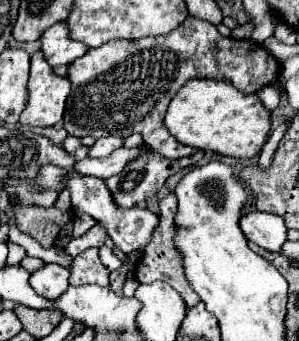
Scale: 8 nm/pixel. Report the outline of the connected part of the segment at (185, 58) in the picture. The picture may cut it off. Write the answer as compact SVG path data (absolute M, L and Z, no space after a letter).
M186 17L186 21L184 21L182 25L178 25L174 31L170 31L168 35L144 37L144 39L136 39L136 41L114 39L114 41L108 41L106 45L96 47L96 49L88 49L88 53L86 53L84 57L72 61L72 63L68 65L68 79L70 79L70 83L72 83L72 91L70 91L70 97L68 97L68 101L66 101L64 129L68 131L68 135L74 135L74 137L86 137L86 135L90 135L90 137L94 137L94 139L100 139L100 137L106 137L106 135L118 135L118 137L124 139L124 137L128 137L128 135L132 135L132 133L140 133L142 139L146 139L148 145L162 147L162 155L164 155L164 157L168 157L168 159L188 157L188 155L192 155L192 153L198 151L198 149L186 147L186 145L182 145L180 141L176 141L176 139L170 135L170 131L166 129L166 125L164 125L166 109L168 109L172 97L178 93L178 89L180 89L186 81L190 81L190 79L216 79L216 81L222 79L222 81L230 81L230 83L232 83L234 87L238 87L242 93L256 93L256 91L260 91L262 87L266 87L266 85L270 85L272 81L276 81L278 75L280 75L280 65L278 65L278 61L276 61L268 51L264 51L260 45L256 45L256 43L252 43L252 41L238 41L238 39L232 39L232 37L222 37L222 35L218 33L218 29L216 29L214 25L210 25L208 21L202 21L202 19L196 19L196 17Z

